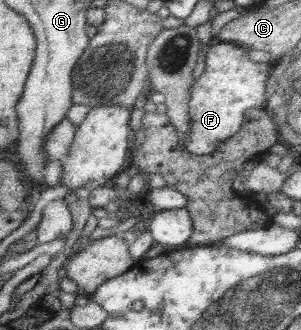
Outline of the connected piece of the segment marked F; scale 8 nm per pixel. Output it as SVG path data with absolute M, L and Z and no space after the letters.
M221 42L208 47L204 63L203 71L190 88L190 125L182 140L185 150L194 155L211 154L219 141L241 128L247 109L265 106L265 85L272 68L272 63L251 61L246 48Z

